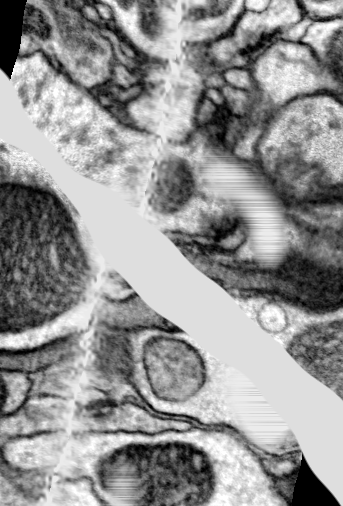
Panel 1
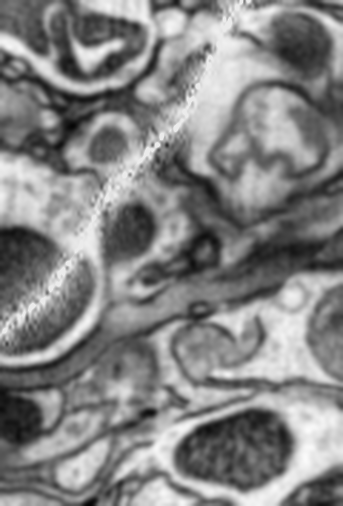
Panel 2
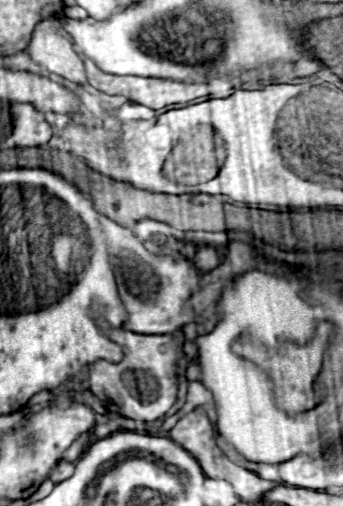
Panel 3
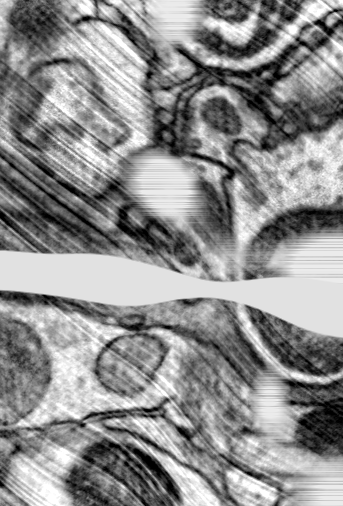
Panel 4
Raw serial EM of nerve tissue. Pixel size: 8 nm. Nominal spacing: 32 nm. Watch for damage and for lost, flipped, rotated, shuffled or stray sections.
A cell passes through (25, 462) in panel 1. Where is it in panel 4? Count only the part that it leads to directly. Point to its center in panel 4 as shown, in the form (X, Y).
(258, 496)

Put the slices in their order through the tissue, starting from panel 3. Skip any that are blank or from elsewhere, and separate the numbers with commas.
3, 4, 2, 1

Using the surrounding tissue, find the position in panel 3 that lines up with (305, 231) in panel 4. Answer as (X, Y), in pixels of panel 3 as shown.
(40, 286)

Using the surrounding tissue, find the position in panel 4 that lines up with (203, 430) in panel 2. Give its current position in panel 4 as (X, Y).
(153, 463)

